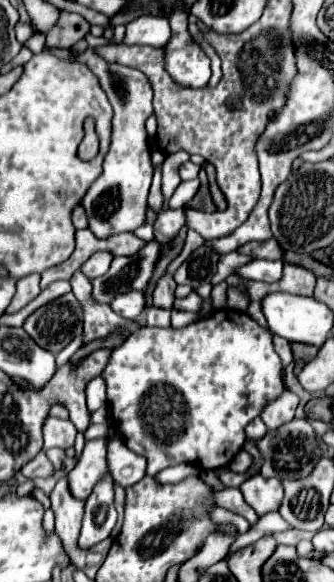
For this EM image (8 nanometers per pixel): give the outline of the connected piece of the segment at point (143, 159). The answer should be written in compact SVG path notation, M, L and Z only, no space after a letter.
M90 47L74 59L85 63L94 71L114 109L112 145L104 159L104 171L96 179L96 183L88 189L82 201L90 221L90 229L96 237L134 231L144 221L143 208L147 208L146 198L148 198L153 178L152 157L150 157L150 145L148 145L148 133L146 133L146 119L152 115L150 81L138 69L100 59L100 55L96 55L96 51Z

